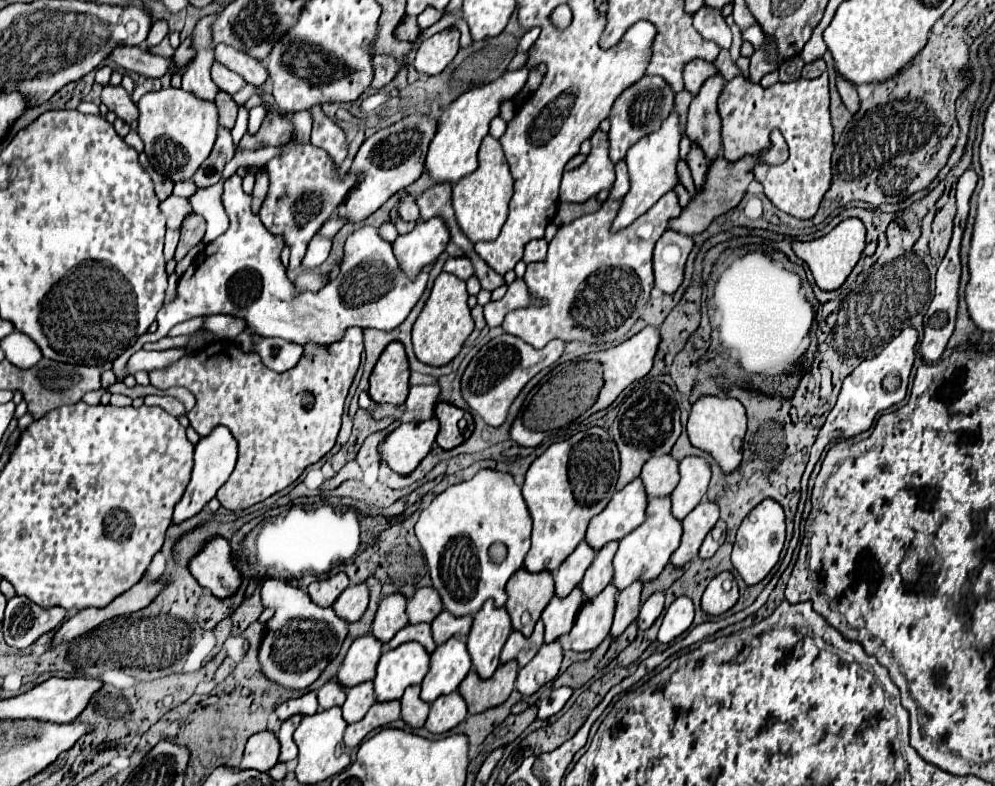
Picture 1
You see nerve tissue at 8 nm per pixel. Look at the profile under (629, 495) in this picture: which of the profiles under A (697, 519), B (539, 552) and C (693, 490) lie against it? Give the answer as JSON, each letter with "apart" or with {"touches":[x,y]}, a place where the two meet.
{"A":"apart","B":{"touches":[596,515]},"C":"apart"}

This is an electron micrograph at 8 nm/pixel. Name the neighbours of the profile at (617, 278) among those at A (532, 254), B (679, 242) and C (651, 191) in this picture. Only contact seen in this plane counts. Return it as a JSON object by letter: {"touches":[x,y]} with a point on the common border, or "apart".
{"A":{"touches":[540,261]},"B":{"touches":[652,256]},"C":{"touches":[637,217]}}

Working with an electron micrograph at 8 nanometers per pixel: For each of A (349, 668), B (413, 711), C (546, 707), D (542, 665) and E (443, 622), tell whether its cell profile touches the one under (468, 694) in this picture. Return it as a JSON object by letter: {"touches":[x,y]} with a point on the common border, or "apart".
{"A":"apart","B":"apart","C":"apart","D":{"touches":[515,679]},"E":"apart"}

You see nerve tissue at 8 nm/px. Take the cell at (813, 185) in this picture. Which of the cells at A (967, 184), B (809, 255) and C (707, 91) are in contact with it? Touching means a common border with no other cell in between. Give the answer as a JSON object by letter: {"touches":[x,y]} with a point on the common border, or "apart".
{"A":"apart","B":"apart","C":{"touches":[719,117]}}

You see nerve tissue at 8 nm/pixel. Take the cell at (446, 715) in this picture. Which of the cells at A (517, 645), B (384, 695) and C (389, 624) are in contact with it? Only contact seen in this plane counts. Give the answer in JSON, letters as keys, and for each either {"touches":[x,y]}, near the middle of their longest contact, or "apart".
{"A":"apart","B":"apart","C":"apart"}

